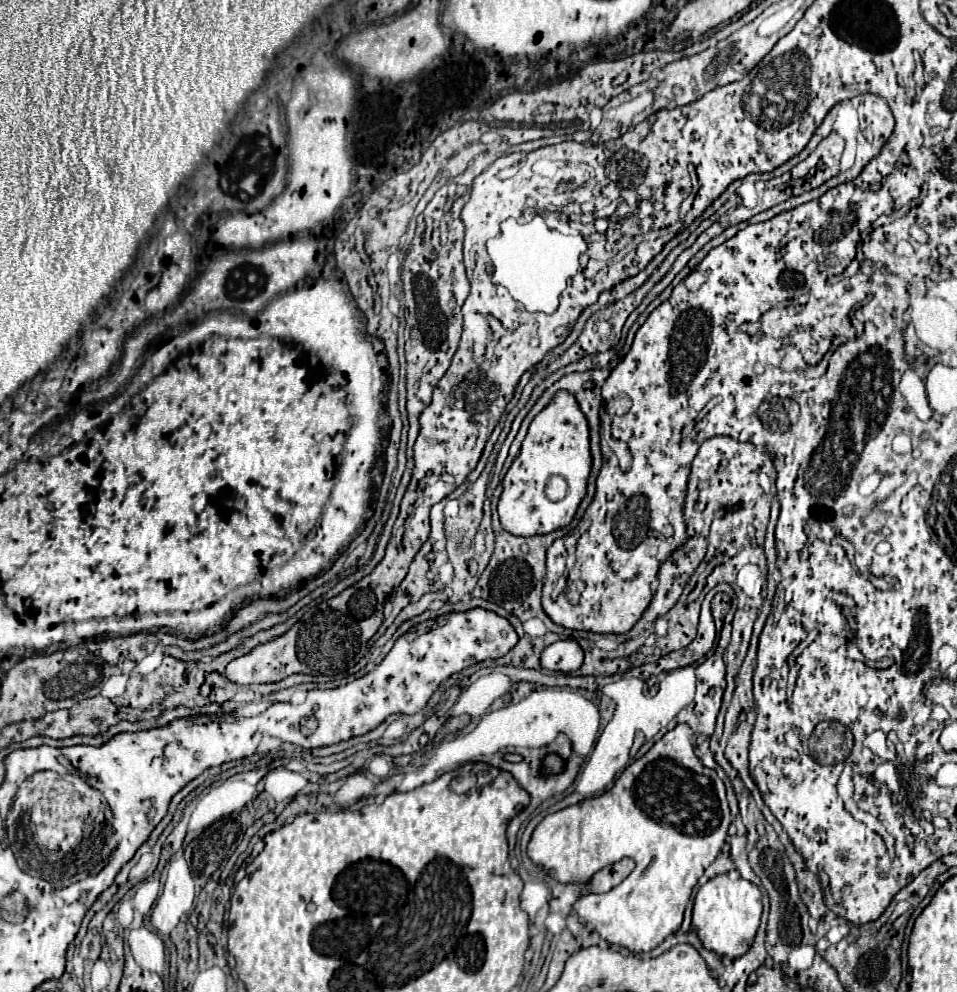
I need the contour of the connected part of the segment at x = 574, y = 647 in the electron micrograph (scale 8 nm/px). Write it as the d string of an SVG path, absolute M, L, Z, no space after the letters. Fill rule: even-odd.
M560 640L544 648L540 656L540 664L546 670L556 670L556 672L574 672L580 668L584 660L582 648L574 640Z

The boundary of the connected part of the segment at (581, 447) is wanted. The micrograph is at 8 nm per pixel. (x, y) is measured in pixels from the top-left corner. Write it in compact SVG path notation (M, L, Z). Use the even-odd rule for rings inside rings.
M558 392L554 400L532 420L522 450L504 476L504 492L498 502L502 528L516 536L548 534L570 524L580 500L586 496L586 480L590 474L590 440L588 422L578 408L578 402L568 392ZM552 476L562 476L568 482L566 498L552 502L546 498L546 484Z

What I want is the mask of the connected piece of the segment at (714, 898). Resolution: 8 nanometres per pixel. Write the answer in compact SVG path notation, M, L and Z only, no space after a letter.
M718 874L698 888L698 894L694 898L692 926L706 950L712 950L720 956L738 958L746 954L748 948L752 946L752 940L760 924L760 914L762 914L762 892L756 884L744 878L732 880L728 874Z

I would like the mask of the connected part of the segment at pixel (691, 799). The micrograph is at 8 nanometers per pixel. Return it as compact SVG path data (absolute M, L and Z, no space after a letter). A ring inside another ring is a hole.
M678 724L674 730L666 732L662 736L662 740L658 740L640 760L632 762L622 774L620 778L616 780L616 784L612 786L612 790L604 792L602 796L596 796L596 798L590 798L590 800L584 800L584 802L578 802L574 806L568 806L564 810L558 810L554 814L548 814L534 830L532 834L532 840L528 844L528 856L534 864L538 866L544 866L552 878L556 878L558 882L584 882L588 880L594 872L598 872L600 868L608 866L608 864L614 864L622 858L632 858L636 862L636 868L630 872L630 876L616 888L612 888L610 892L606 894L590 894L588 898L580 898L574 908L578 912L578 916L582 920L586 920L604 940L608 940L610 944L618 944L618 946L624 946L628 948L630 952L650 952L652 948L656 948L658 944L662 944L670 934L674 934L680 924L682 924L682 916L684 916L684 910L686 910L686 904L692 896L692 890L694 886L698 884L698 878L704 874L704 868L708 864L714 862L714 858L718 856L718 852L722 850L724 846L724 840L726 840L726 832L728 832L728 826L730 826L730 810L728 810L728 802L726 802L726 790L724 790L724 784L722 780L716 776L714 770L706 768L694 754L694 746L692 746L692 730L688 724Z

